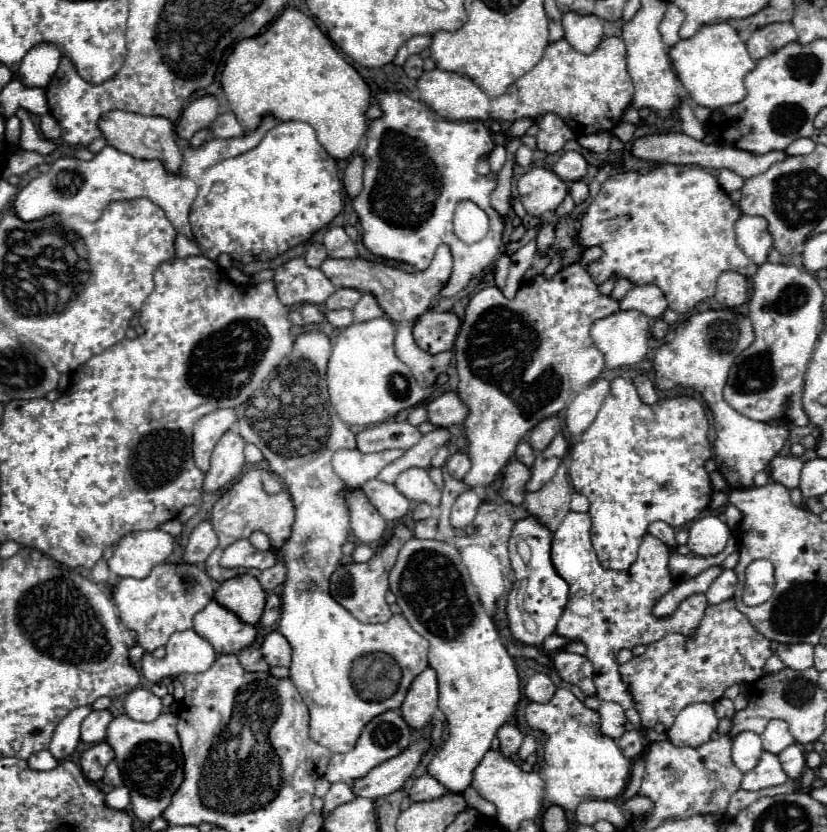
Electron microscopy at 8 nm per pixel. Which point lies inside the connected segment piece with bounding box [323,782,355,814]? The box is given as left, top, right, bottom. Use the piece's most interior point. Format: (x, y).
(340, 793)

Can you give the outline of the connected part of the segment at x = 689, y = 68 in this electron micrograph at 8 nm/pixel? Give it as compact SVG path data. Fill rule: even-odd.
M727 22L703 26L693 38L679 40L675 46L671 46L669 58L677 72L677 78L687 88L691 98L699 106L705 106L709 110L741 102L745 98L743 78L755 68L755 62L751 60L745 42Z

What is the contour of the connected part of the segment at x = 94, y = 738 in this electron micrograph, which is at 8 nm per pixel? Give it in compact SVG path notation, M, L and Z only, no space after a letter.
M109 710L91 712L81 724L81 740L87 742L87 744L101 742L105 738L109 722L111 722L111 712Z

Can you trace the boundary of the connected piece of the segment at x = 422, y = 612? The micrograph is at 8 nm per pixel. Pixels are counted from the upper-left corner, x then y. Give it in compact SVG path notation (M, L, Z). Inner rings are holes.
M411 538L399 550L389 574L397 606L415 632L429 640L429 666L437 672L439 710L449 724L449 740L427 764L427 774L449 792L461 794L471 786L473 770L483 760L497 730L515 718L519 676L503 640L481 606L459 550L439 540Z

